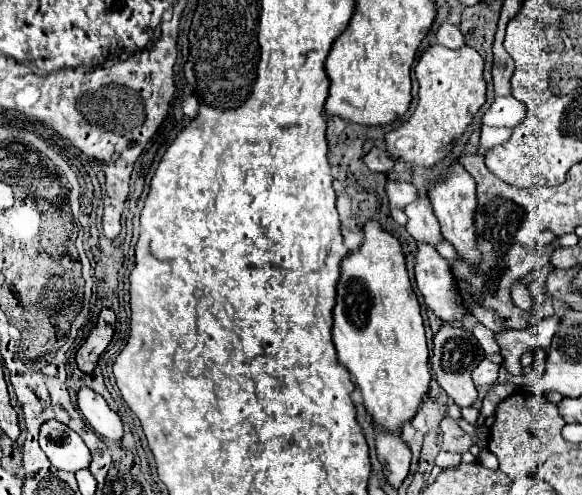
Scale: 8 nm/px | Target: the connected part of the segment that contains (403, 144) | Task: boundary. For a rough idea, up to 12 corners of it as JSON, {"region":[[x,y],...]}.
{"region":[[430,46],[390,158],[434,168],[486,104],[484,60]]}

